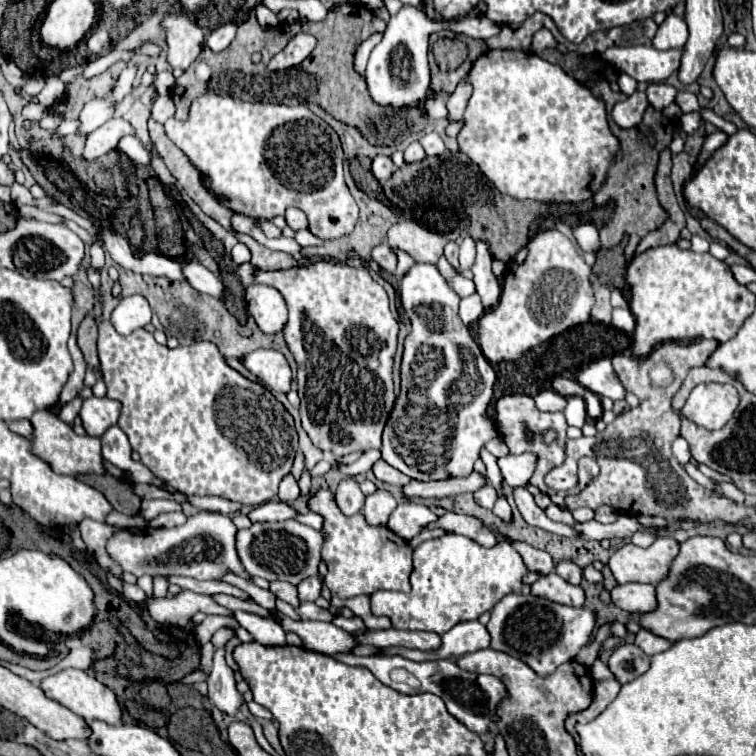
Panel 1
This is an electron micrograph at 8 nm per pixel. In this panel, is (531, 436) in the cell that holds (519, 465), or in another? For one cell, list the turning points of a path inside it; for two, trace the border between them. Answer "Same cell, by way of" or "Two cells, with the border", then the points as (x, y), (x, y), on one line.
Two cells, with the border (510, 453), (520, 455), (526, 452), (531, 452), (532, 454), (534, 454), (534, 456), (536, 456), (536, 469), (529, 484)

